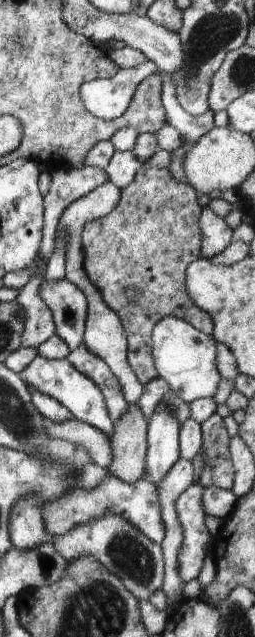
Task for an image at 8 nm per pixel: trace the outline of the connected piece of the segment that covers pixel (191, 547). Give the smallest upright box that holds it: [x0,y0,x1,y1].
[175,480,214,584]

